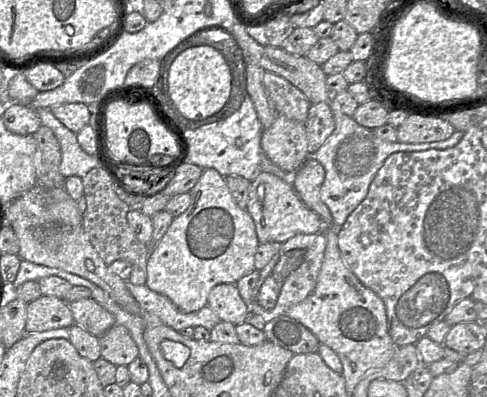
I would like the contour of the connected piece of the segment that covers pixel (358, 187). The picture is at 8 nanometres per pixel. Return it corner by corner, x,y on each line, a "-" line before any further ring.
333,97
327,101
335,121
335,129
322,146
310,155
324,168
325,177
320,187
320,199
329,208
335,227
342,227
348,216
367,196
369,186
385,159
395,152
448,149
458,144
464,132
454,131
446,140
428,143
389,142
376,136
372,129
358,124
344,114

